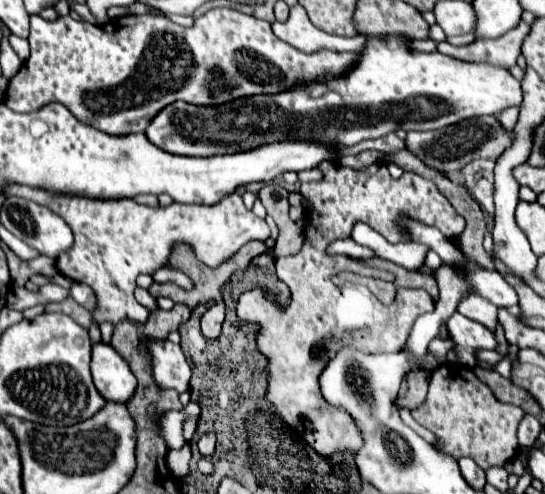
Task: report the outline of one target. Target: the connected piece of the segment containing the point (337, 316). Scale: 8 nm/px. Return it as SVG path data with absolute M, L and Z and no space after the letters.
M319 163L319 167L323 171L323 179L321 181L311 181L311 183L301 183L301 193L311 201L309 209L307 209L307 229L305 229L305 243L301 247L301 251L297 255L289 255L289 257L279 257L275 259L275 269L277 269L277 277L289 287L291 291L291 301L287 305L279 305L277 299L273 295L269 295L269 291L265 289L251 289L247 293L243 293L239 297L237 303L237 317L241 323L255 323L259 325L257 331L257 347L259 351L265 355L267 359L267 369L269 369L269 377L267 377L267 395L265 401L269 401L275 407L275 415L297 435L301 435L305 439L305 443L309 443L319 455L333 455L337 451L357 451L363 445L363 439L357 431L357 425L353 423L353 419L331 407L321 391L319 391L319 383L317 377L321 373L321 369L325 367L325 361L329 357L333 357L341 345L353 345L359 347L367 353L397 353L403 345L405 339L415 323L415 319L421 313L433 311L435 303L429 297L429 293L425 289L397 289L397 297L391 305L383 305L377 297L373 297L371 293L353 293L353 295L341 295L339 287L335 287L335 283L331 281L333 275L341 273L341 271L353 271L365 277L375 277L375 279L385 279L385 281L393 281L391 273L383 273L383 271L375 271L369 269L365 265L359 265L357 261L353 261L351 257L345 255L327 255L326 249L333 241L337 239L346 239L351 236L351 227L355 221L363 221L367 225L371 225L375 231L379 231L387 241L405 241L405 231L397 225L397 215L399 213L407 213L413 219L417 219L426 225L437 227L446 237L453 237L463 233L465 229L465 219L453 209L453 205L449 203L449 199L435 187L433 181L427 181L415 173L403 173L399 179L393 179L387 171L385 163L377 163L371 167L365 167L361 171L349 169L349 167L341 167L337 163Z

